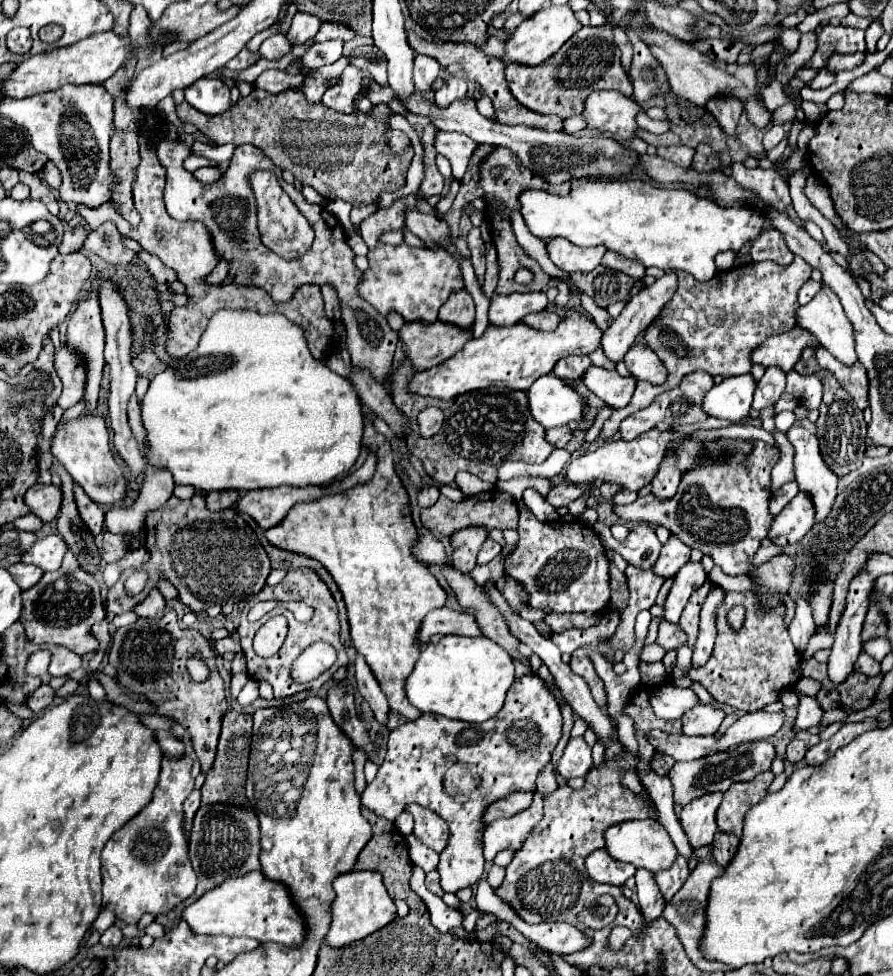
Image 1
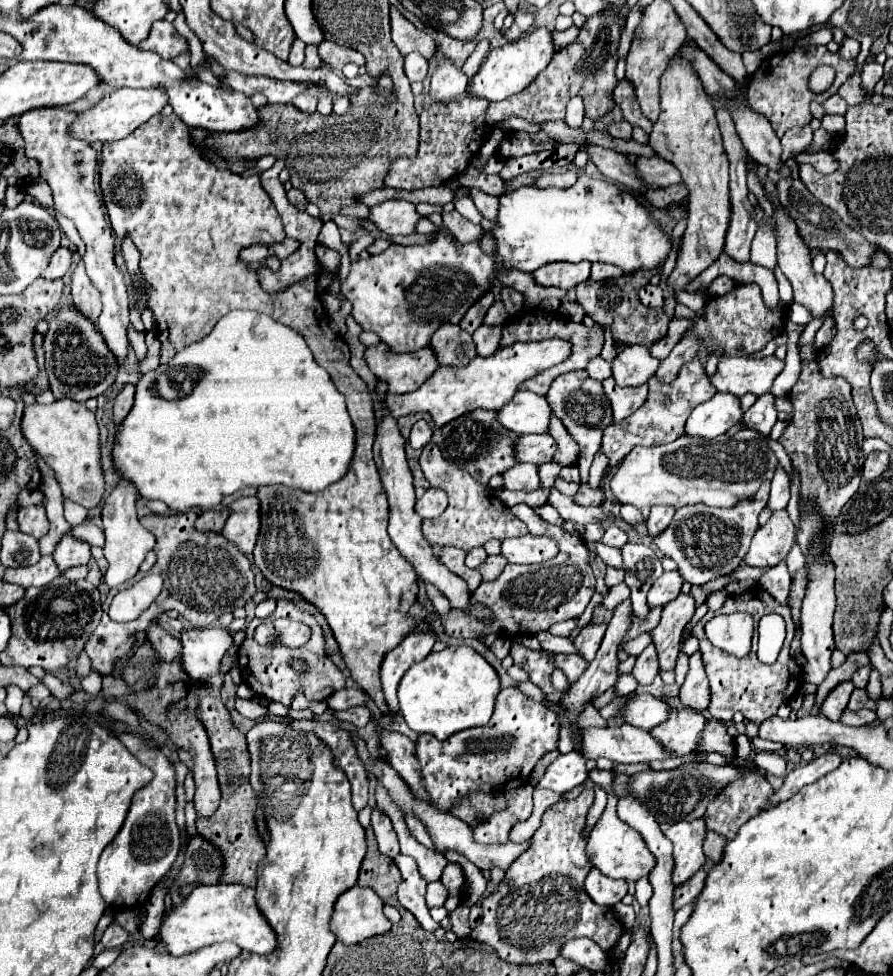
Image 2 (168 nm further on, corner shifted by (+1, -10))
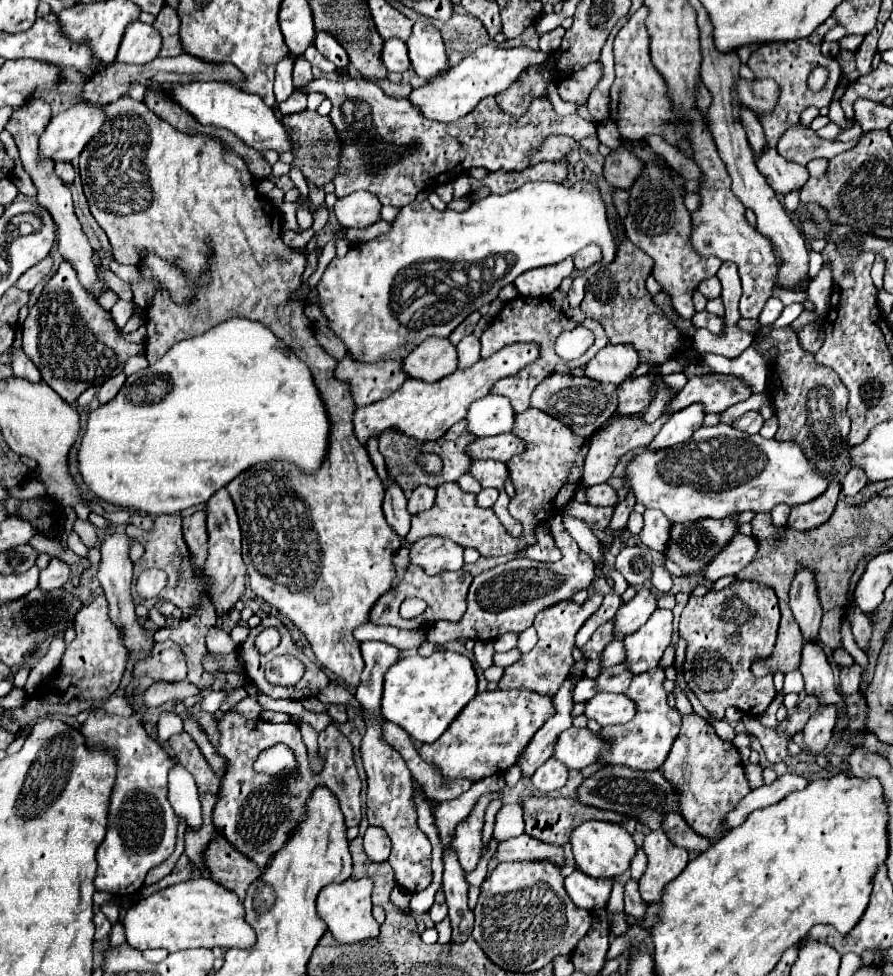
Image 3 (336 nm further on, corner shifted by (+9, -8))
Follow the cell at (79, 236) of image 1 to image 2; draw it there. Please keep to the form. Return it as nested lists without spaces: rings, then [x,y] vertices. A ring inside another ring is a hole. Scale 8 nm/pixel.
[[[59,248],[59,250],[51,256],[49,266],[41,272],[41,278],[45,278],[45,280],[63,278],[65,272],[69,270],[69,266],[71,266],[71,252],[69,252],[67,248]]]

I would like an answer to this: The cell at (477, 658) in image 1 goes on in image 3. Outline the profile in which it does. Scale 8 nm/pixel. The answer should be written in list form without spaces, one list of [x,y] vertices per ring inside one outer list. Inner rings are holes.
[[[435,650],[431,656],[405,656],[397,664],[393,664],[385,674],[385,686],[383,686],[383,700],[381,710],[383,716],[389,722],[395,722],[401,726],[409,736],[413,736],[419,742],[435,742],[449,724],[459,716],[459,712],[473,700],[477,694],[477,674],[473,670],[471,660],[465,654],[451,652],[451,650]]]

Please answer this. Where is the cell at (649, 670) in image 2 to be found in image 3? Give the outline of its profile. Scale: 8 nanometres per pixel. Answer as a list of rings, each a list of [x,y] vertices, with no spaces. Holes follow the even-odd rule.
[[[621,662],[611,668],[603,668],[603,672],[597,678],[599,692],[625,692],[633,680],[631,668],[627,668],[627,662]]]

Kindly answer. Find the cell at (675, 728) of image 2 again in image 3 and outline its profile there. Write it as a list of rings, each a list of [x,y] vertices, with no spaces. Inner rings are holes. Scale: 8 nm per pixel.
[[[661,666],[633,678],[633,682],[631,682],[631,686],[627,688],[625,694],[631,700],[637,702],[637,714],[627,724],[605,726],[601,730],[601,734],[607,740],[611,740],[613,746],[611,746],[611,750],[601,754],[599,762],[623,764],[623,766],[629,766],[633,770],[657,770],[657,768],[663,766],[665,758],[671,752],[673,740],[675,740],[675,736],[679,734],[679,728],[681,728],[681,714],[679,714],[677,708],[667,704],[667,692],[663,690],[663,686],[659,682],[663,678],[665,678],[665,672],[663,672]]]

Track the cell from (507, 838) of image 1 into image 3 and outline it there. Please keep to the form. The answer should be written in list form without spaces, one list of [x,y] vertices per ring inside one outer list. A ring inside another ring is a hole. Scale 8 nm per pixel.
[[[483,794],[475,808],[471,810],[469,818],[463,820],[457,830],[455,830],[455,838],[453,838],[453,850],[459,856],[459,862],[463,866],[466,873],[471,872],[473,868],[477,868],[481,857],[481,830],[485,824],[485,808],[489,806],[491,800],[497,800],[499,794]]]

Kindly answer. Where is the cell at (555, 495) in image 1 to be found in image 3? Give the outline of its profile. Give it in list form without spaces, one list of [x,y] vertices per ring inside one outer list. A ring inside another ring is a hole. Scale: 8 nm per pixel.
[[[609,484],[589,486],[585,488],[585,496],[587,496],[587,504],[593,506],[613,506],[617,502],[617,494]]]

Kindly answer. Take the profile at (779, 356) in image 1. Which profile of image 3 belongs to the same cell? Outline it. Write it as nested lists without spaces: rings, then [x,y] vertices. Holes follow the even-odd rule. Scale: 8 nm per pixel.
[[[703,374],[699,378],[689,378],[679,396],[671,402],[671,412],[677,412],[689,404],[703,404],[705,412],[725,412],[729,406],[747,400],[751,396],[751,388],[745,382],[725,382],[725,376],[719,374]]]

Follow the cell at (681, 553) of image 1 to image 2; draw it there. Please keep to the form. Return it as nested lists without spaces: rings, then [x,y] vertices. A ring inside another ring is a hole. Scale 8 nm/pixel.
[[[663,572],[661,578],[651,586],[647,594],[647,606],[649,608],[663,608],[671,600],[679,596],[679,590],[683,586],[683,578],[677,572]]]

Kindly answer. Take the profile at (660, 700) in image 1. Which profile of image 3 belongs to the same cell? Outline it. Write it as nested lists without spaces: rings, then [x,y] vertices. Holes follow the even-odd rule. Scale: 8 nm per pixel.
[[[595,694],[585,706],[587,718],[595,718],[601,726],[627,724],[635,716],[635,702],[625,694]]]

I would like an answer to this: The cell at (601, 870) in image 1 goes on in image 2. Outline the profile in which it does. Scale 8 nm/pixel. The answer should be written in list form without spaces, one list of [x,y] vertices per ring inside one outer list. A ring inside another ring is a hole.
[[[591,870],[585,878],[585,892],[589,898],[599,906],[615,906],[627,894],[625,880],[609,880],[607,876],[599,874],[599,870]]]

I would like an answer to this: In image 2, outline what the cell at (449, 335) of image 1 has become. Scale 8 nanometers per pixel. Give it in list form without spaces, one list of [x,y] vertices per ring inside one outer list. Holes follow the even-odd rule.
[[[381,342],[365,348],[363,356],[371,372],[387,384],[387,394],[415,392],[437,370],[437,358],[429,346],[411,354],[387,354]]]

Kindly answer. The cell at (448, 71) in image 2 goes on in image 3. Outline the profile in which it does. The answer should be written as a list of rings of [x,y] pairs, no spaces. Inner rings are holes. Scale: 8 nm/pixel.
[[[417,20],[405,44],[417,76],[429,80],[451,68],[441,32],[429,20]]]

